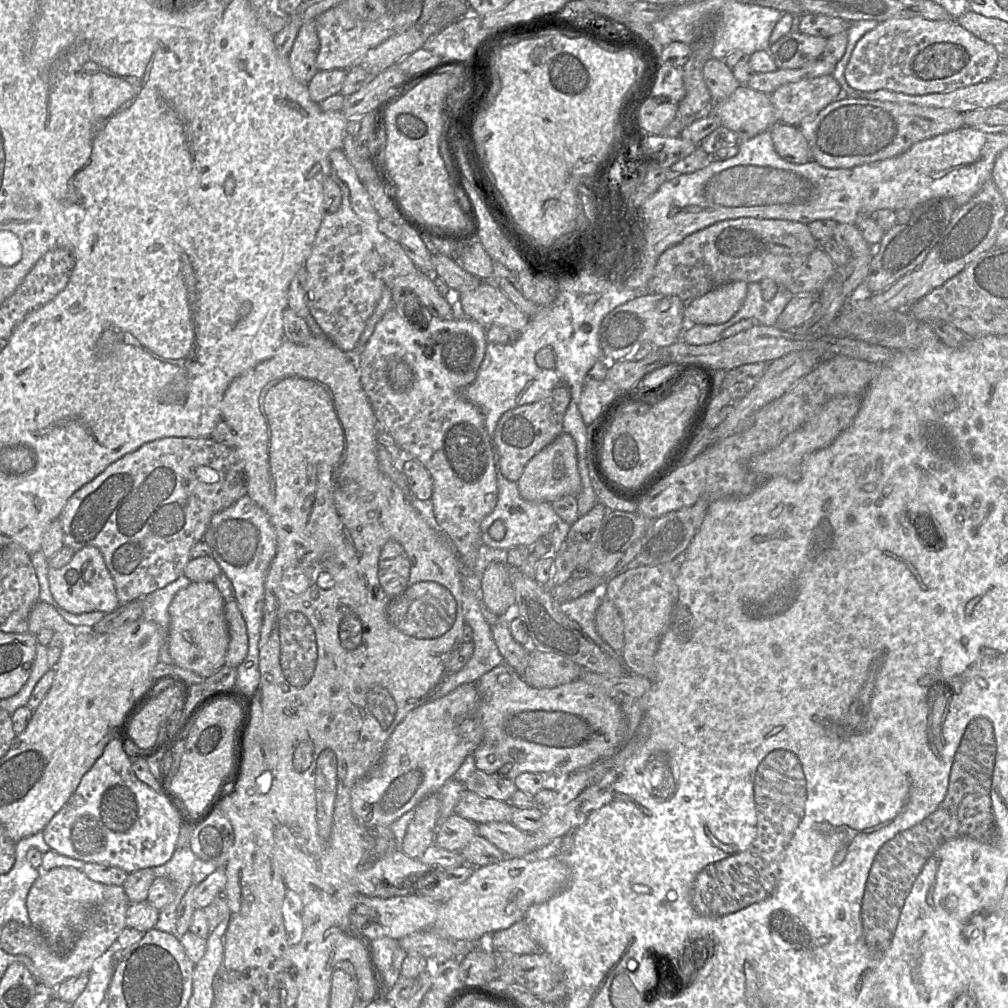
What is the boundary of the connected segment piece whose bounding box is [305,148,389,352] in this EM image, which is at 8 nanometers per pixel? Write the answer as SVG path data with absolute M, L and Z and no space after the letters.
M335 149L329 154L330 163L330 177L339 185L342 193L342 202L340 208L334 213L326 213L322 219L321 225L316 234L316 238L313 244L312 252L305 263L307 270L307 305L310 310L310 314L318 323L319 327L323 331L326 337L328 337L337 347L344 352L358 352L358 342L361 334L363 333L368 319L373 314L377 303L379 302L385 283L383 281L383 271L386 264L387 246L389 246L389 239L380 232L378 228L378 222L380 217L376 212L372 200L360 179L357 176L356 170L350 161L347 159L343 150Z

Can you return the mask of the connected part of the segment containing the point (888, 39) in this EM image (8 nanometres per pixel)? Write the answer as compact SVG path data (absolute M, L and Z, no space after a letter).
M893 18L881 22L858 41L844 75L848 85L859 91L889 90L908 95L926 95L946 93L990 79L995 75L999 61L1000 55L992 44L968 32L956 20Z

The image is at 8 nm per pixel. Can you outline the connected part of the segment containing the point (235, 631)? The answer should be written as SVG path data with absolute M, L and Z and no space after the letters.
M236 600L225 602L224 613L229 631L229 646L225 664L230 667L238 667L248 653L246 624Z

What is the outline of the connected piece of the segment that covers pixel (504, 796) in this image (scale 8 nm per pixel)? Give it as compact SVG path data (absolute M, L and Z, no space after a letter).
M478 769L468 777L465 786L467 790L476 794L504 802L510 802L513 794L518 790L514 781Z

